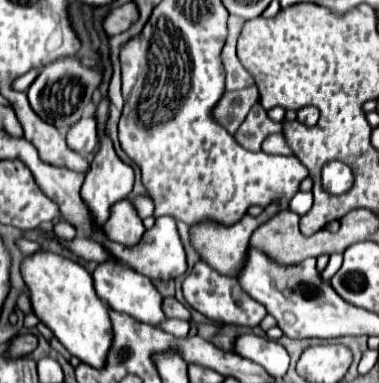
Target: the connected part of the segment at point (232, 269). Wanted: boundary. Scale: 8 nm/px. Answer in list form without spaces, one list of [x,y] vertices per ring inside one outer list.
[[[272,203],[269,205],[260,217],[250,217],[250,215],[244,215],[238,223],[234,225],[222,225],[222,223],[216,223],[216,221],[204,221],[204,223],[198,223],[198,225],[192,225],[190,227],[190,243],[194,247],[194,251],[198,253],[198,257],[208,263],[212,269],[216,269],[220,275],[226,275],[226,277],[236,277],[240,271],[242,271],[242,265],[246,263],[246,255],[248,255],[248,247],[250,247],[250,235],[252,231],[268,221],[270,217],[275,216],[279,212],[278,203]]]

